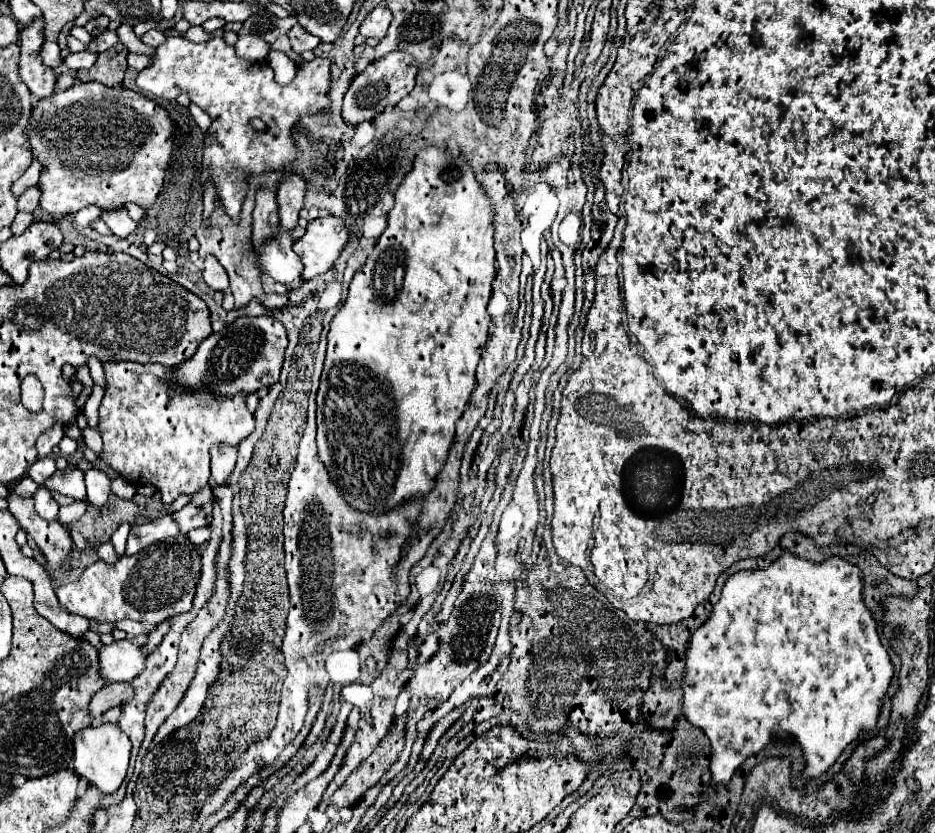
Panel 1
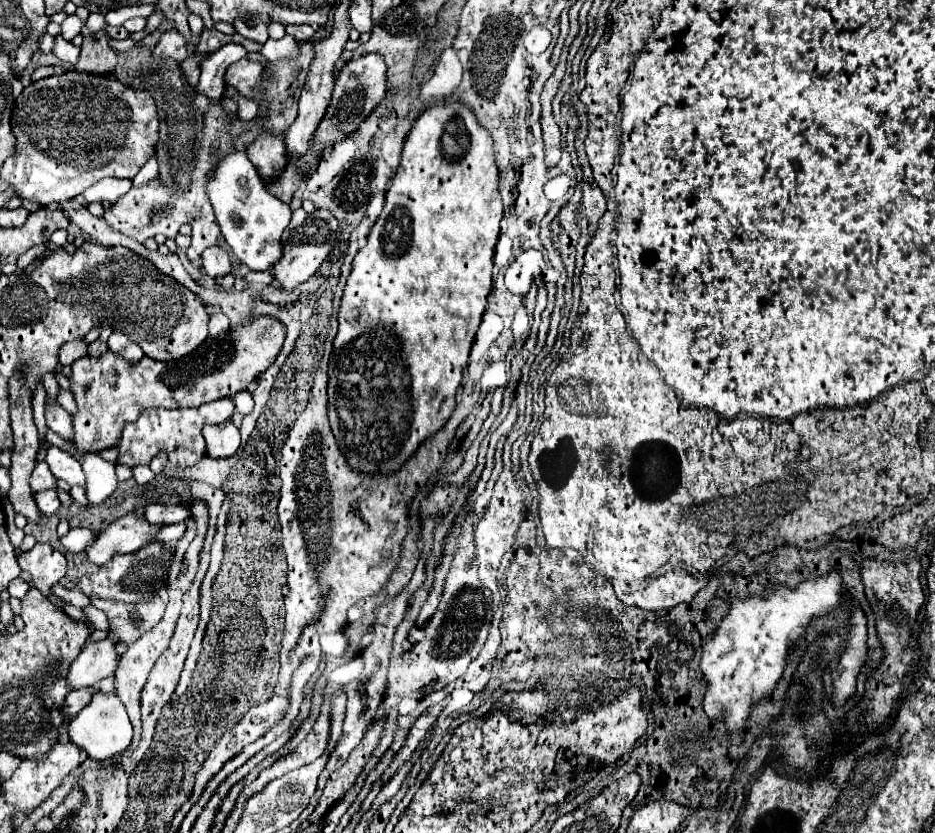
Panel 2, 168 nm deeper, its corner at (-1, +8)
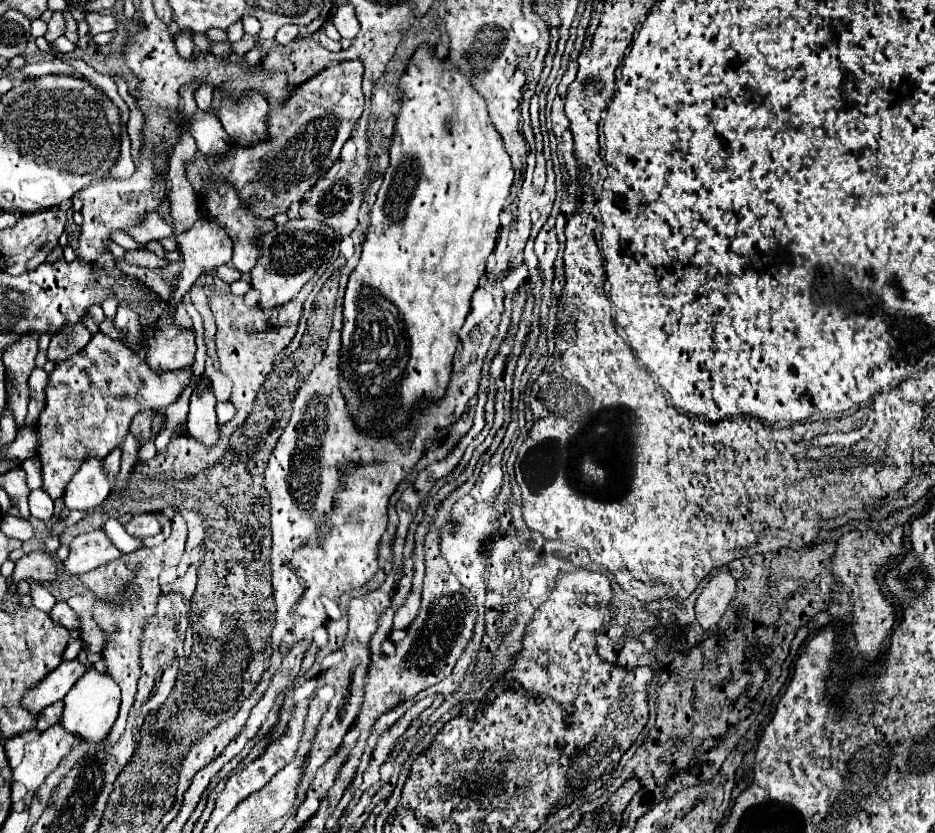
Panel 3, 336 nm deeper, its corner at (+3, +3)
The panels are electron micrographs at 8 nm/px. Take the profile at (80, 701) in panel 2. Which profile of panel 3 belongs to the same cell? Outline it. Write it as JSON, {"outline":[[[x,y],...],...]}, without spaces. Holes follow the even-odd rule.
{"outline":[[[57,702],[57,704],[51,704],[49,708],[43,708],[43,712],[39,716],[39,722],[37,722],[37,730],[39,732],[45,732],[47,728],[59,724],[61,714],[63,714],[63,708],[65,708],[63,702]]]}

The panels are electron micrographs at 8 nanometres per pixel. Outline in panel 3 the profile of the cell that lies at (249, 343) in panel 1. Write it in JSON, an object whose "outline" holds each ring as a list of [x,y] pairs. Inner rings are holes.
{"outline":[[[103,332],[95,334],[81,352],[57,364],[49,376],[45,388],[47,406],[37,424],[43,490],[53,500],[63,496],[71,476],[87,458],[101,460],[125,440],[135,414],[143,410],[165,410],[179,400],[189,384],[211,388],[207,374],[195,378],[191,368],[175,372],[151,370],[147,362],[123,342]]]}

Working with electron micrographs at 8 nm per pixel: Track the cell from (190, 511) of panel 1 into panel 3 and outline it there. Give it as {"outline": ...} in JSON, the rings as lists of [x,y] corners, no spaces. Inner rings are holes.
{"outline":[[[135,514],[131,522],[125,526],[125,530],[135,538],[149,538],[161,532],[161,524],[157,514]]]}

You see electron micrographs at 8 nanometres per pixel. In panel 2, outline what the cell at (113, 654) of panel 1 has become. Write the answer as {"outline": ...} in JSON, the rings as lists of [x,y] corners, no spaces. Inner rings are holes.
{"outline":[[[107,637],[103,641],[89,641],[81,655],[71,663],[67,683],[73,689],[95,687],[101,679],[113,677],[119,661],[119,653],[115,649],[117,641]]]}

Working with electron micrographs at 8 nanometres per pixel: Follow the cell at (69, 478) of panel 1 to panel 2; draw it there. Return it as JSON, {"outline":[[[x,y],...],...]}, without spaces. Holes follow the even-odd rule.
{"outline":[[[37,461],[33,467],[33,475],[29,479],[29,485],[33,487],[33,493],[43,491],[43,489],[55,489],[55,477],[49,471],[45,461]]]}

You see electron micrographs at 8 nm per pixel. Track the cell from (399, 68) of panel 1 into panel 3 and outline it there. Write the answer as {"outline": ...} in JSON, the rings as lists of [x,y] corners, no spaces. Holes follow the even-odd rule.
{"outline":[[[349,60],[325,68],[321,74],[303,82],[289,100],[271,110],[267,142],[251,148],[231,146],[229,154],[213,168],[209,168],[205,158],[197,152],[195,160],[187,164],[187,178],[191,180],[195,192],[203,192],[201,176],[213,174],[217,180],[231,182],[253,212],[265,218],[287,212],[289,206],[301,200],[303,194],[315,186],[319,176],[327,172],[335,160],[339,160],[339,152],[349,140],[353,124],[365,110],[365,94],[361,88],[363,72],[365,66],[361,60]],[[315,150],[323,158],[315,158]]]}

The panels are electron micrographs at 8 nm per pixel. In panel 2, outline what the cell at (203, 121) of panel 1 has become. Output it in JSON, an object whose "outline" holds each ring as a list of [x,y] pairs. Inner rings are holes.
{"outline":[[[227,43],[219,51],[209,53],[201,61],[201,77],[199,77],[197,93],[205,95],[209,99],[221,99],[223,91],[225,91],[223,75],[227,71],[227,67],[231,63],[243,59],[245,55],[247,55],[247,51],[237,43]]]}

